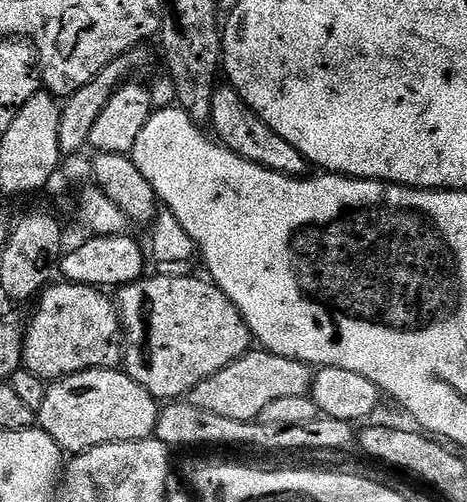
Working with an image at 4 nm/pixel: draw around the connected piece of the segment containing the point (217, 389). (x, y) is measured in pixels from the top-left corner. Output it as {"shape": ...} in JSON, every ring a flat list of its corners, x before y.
{"shape":[[253,349,223,370,216,371,211,377,192,384,187,399,188,402,199,405,199,409,219,413,219,417,231,417,235,421,252,423,259,419,262,410,271,401,283,397,308,396,313,386,313,377,314,372,308,363,274,355,264,349]]}

